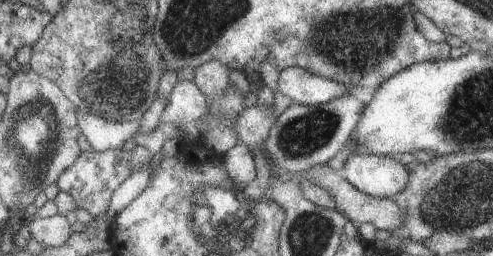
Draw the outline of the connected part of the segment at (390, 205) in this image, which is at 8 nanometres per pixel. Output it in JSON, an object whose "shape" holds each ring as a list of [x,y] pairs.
{"shape":[[[327,164],[323,166],[313,166],[307,171],[303,172],[305,177],[304,184],[306,185],[318,185],[323,189],[326,189],[336,199],[336,209],[343,212],[348,220],[359,225],[363,222],[372,223],[376,229],[385,229],[393,231],[393,229],[399,229],[405,221],[405,213],[403,209],[395,203],[392,198],[376,198],[370,195],[365,195],[362,191],[355,189],[354,185],[351,185],[340,171],[333,171],[331,167],[327,167]]]}

